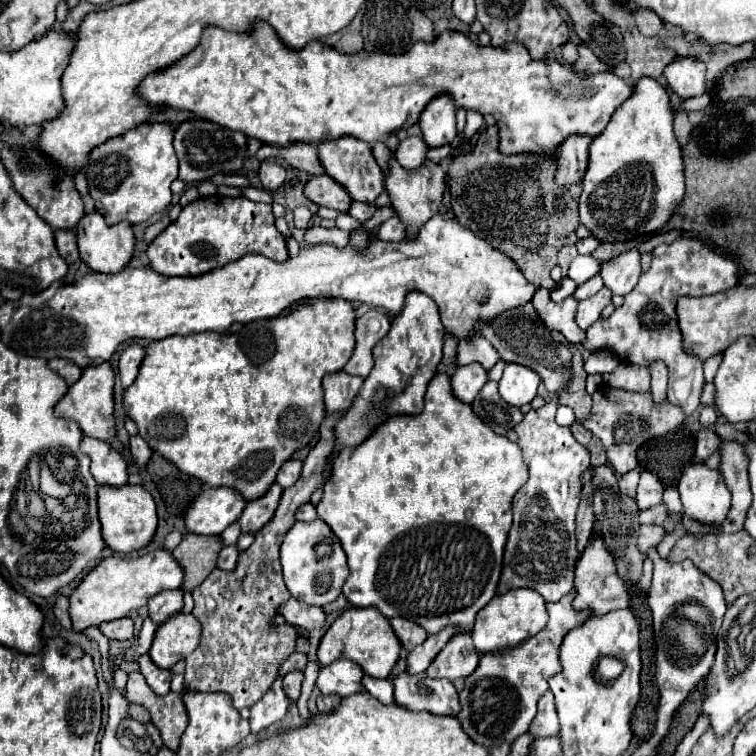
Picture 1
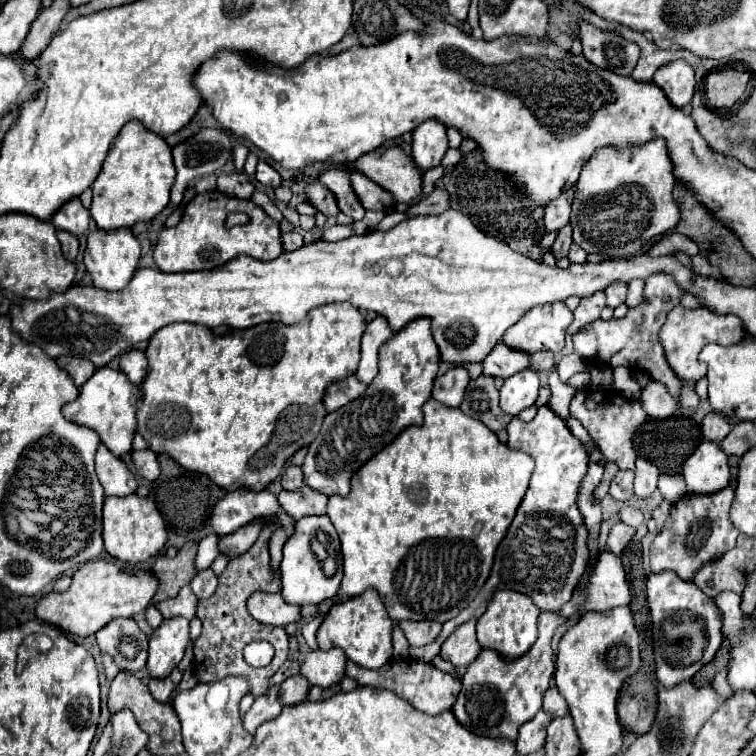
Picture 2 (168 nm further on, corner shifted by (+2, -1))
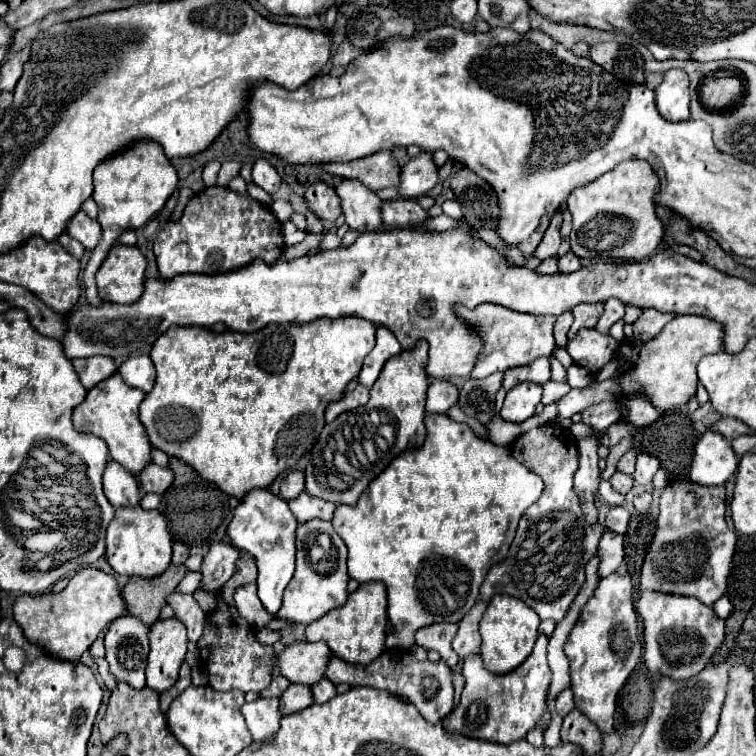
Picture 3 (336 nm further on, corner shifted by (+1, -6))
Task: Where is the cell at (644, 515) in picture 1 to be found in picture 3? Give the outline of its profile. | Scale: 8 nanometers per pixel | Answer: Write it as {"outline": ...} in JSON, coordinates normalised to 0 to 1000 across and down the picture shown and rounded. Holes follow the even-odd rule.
{"outline":[[[807,671],[804,681],[802,681],[802,697],[812,705],[828,705],[833,689],[833,679],[825,671]]]}

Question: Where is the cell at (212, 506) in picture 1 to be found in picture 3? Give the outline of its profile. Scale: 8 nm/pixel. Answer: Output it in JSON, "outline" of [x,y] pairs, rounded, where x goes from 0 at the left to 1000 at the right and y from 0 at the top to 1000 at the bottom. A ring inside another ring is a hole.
{"outline":[[[336,647],[331,649],[323,663],[312,671],[310,687],[302,694],[302,710],[312,726],[328,731],[341,753],[341,792],[347,803],[365,813],[373,798],[373,784],[381,769],[389,761],[389,702],[392,702],[392,684],[386,681],[381,663],[370,660],[370,655],[357,652],[354,647]]]}

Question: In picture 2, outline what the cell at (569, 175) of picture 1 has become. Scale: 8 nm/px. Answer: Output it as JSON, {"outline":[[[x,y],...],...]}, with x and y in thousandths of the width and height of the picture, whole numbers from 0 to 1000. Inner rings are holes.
{"outline":[[[753,249],[753,251],[745,251],[745,257],[739,262],[729,265],[721,272],[721,302],[724,302],[724,307],[742,304],[745,299],[753,296],[758,262],[761,262],[761,249]]]}

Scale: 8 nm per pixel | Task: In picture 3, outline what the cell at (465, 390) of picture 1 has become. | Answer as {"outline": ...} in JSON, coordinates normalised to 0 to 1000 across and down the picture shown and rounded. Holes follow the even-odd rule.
{"outline":[[[574,501],[566,509],[563,544],[566,546],[590,546],[606,530],[606,515],[595,504]]]}

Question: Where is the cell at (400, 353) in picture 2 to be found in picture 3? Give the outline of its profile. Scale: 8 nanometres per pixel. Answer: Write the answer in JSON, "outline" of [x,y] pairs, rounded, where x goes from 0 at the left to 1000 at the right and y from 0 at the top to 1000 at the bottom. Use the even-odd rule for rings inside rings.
{"outline":[[[556,454],[548,464],[532,464],[532,470],[513,475],[492,509],[487,533],[447,549],[442,560],[426,567],[402,623],[407,655],[444,668],[471,668],[476,652],[521,604],[534,597],[548,597],[561,586],[561,533],[566,515],[566,496],[561,491],[563,472],[566,456]]]}

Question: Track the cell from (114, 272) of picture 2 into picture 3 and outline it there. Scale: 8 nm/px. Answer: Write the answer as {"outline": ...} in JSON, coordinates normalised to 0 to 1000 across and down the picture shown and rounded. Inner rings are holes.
{"outline":[[[151,324],[127,361],[132,396],[140,401],[177,401],[185,396],[193,351],[183,327]]]}

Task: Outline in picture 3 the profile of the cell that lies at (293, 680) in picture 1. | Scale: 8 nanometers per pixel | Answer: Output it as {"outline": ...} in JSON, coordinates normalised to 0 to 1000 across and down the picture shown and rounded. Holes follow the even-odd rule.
{"outline":[[[384,906],[370,922],[370,943],[384,946],[384,943],[405,938],[413,930],[415,925],[413,925],[413,914],[407,906]]]}

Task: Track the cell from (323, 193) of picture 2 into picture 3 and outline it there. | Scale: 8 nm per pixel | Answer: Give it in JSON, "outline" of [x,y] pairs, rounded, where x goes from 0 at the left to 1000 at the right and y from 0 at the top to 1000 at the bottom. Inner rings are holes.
{"outline":[[[431,242],[410,245],[402,255],[402,263],[405,263],[410,279],[429,292],[444,292],[452,284],[450,261],[444,258],[444,250]]]}

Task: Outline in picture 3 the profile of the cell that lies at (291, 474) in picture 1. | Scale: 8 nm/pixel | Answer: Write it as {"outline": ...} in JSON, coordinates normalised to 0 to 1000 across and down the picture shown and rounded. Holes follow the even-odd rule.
{"outline":[[[386,623],[381,626],[373,639],[370,639],[370,655],[378,663],[392,660],[392,655],[397,655],[402,649],[402,626],[399,623]]]}

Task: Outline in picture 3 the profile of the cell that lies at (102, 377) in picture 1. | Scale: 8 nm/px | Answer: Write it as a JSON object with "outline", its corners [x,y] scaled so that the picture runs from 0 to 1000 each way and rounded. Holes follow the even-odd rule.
{"outline":[[[153,493],[119,515],[111,533],[106,533],[95,549],[98,565],[108,573],[122,573],[138,581],[146,594],[146,604],[175,628],[183,628],[196,612],[201,612],[201,586],[183,554],[183,538],[188,530],[190,520],[180,512],[169,512]]]}

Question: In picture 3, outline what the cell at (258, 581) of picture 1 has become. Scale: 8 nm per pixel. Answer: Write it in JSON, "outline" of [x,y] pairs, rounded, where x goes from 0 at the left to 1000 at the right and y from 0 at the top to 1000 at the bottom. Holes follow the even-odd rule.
{"outline":[[[317,734],[317,742],[312,742],[312,755],[307,761],[307,766],[296,774],[296,779],[286,787],[288,790],[288,808],[278,811],[272,819],[272,829],[270,829],[270,840],[262,848],[262,858],[265,858],[265,872],[267,872],[267,882],[275,888],[275,898],[278,898],[278,909],[283,914],[302,914],[302,911],[317,911],[317,914],[339,914],[344,917],[347,911],[352,911],[360,901],[360,880],[362,880],[362,864],[360,856],[344,853],[333,837],[333,829],[317,819],[310,795],[307,795],[307,784],[312,776],[320,776],[331,769],[339,769],[339,747],[328,734]]]}

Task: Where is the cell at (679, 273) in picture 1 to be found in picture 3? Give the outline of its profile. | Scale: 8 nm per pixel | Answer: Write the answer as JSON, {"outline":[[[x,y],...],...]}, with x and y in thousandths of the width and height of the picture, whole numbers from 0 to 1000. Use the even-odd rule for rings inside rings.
{"outline":[[[767,435],[757,451],[751,451],[749,464],[757,478],[780,493],[791,493],[807,475],[815,472],[820,454],[807,443],[794,443],[786,435]]]}

